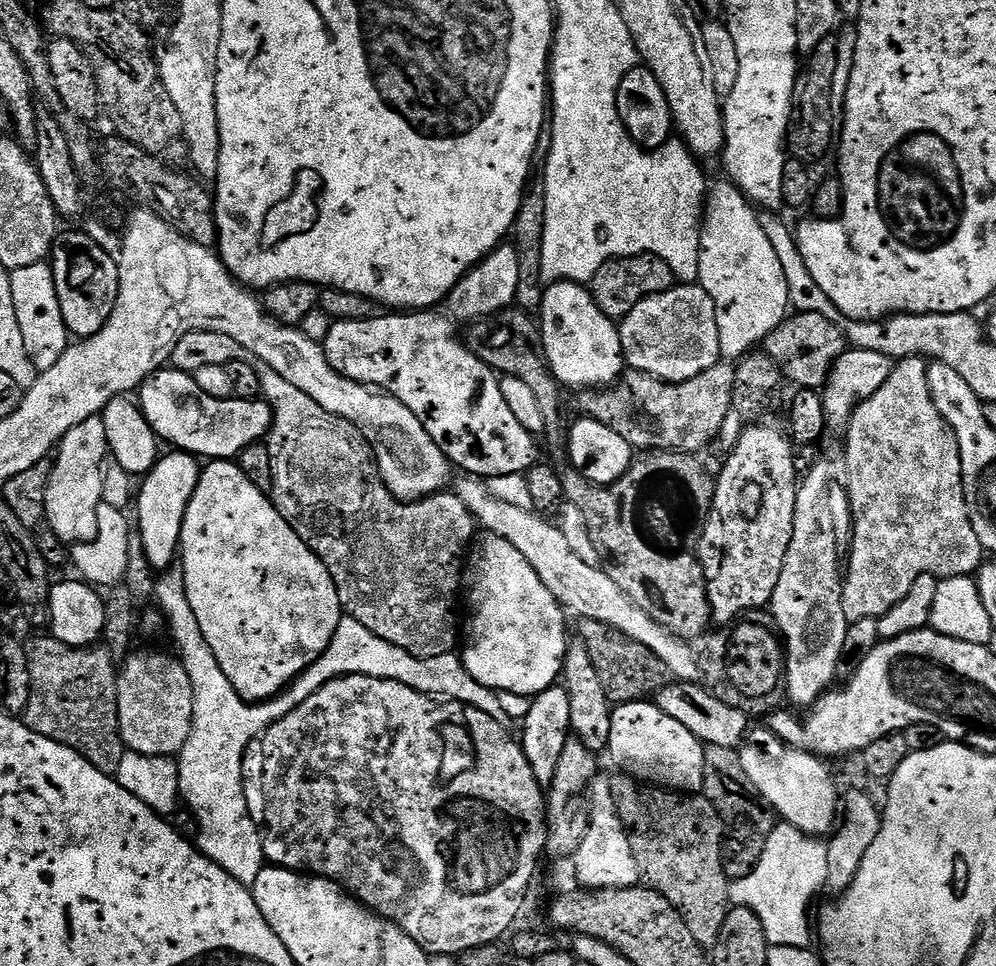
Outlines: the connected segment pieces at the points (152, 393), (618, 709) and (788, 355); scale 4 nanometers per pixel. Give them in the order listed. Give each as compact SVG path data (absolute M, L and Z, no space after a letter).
M171 366L145 378L138 389L138 403L149 429L156 431L168 446L209 461L239 457L246 446L261 443L272 426L272 409L267 400L210 398L210 394L198 386L195 375L179 372Z
M633 702L613 707L606 752L620 767L617 769L634 780L674 792L699 793L704 786L704 750L705 745L694 738L682 722L674 722L670 714L662 714L655 702Z
M796 312L789 315L762 342L768 357L779 366L785 381L793 380L797 389L823 389L832 364L846 351L842 330L834 322L822 318L822 314Z

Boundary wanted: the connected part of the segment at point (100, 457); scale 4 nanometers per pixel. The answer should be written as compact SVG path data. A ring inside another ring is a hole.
M103 415L91 416L86 418L86 422L78 422L78 426L71 428L55 449L52 473L44 495L44 518L50 531L65 545L85 544L98 534L98 506L102 502L102 478L109 456Z

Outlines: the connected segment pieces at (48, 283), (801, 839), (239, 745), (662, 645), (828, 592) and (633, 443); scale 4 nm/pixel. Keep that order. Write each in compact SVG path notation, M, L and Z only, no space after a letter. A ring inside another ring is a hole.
M41 262L34 266L22 266L11 269L11 274L14 310L18 313L22 339L26 342L26 354L30 354L30 362L34 362L37 373L45 372L54 366L54 362L58 362L58 358L62 358L70 343L70 333L62 318L62 306L58 302L52 265Z
M777 823L773 828L770 838L766 838L766 850L762 850L762 858L758 858L758 862L753 866L752 871L745 876L735 877L728 886L728 899L737 908L749 908L754 910L754 914L758 914L758 918L764 927L764 933L771 946L798 946L799 948L807 948L813 943L814 928L808 925L808 907L812 904L812 899L819 894L820 891L825 891L828 879L826 878L826 858L828 857L828 846L823 839L815 836L808 836L802 830L798 830L793 824Z
M173 566L157 576L160 576L156 580L156 600L160 603L158 611L180 647L178 658L184 664L186 674L190 674L190 686L194 692L192 729L190 738L186 738L186 746L178 753L180 768L171 756L147 756L125 751L114 778L126 790L130 790L134 798L146 802L150 810L165 818L171 817L171 812L179 806L181 792L200 827L200 851L215 864L222 866L222 870L226 870L226 874L230 874L240 884L250 886L266 867L264 842L256 821L248 812L244 793L244 751L275 720L290 714L290 710L306 702L306 698L326 686L326 682L340 676L393 680L423 692L426 696L469 704L471 708L490 714L494 722L505 723L496 692L474 682L459 655L447 652L423 660L414 654L406 654L406 650L386 642L386 638L370 634L362 622L354 622L354 618L346 615L341 615L330 646L326 646L323 654L301 676L296 677L281 695L263 702L243 700L234 686L230 686L230 678L222 674L222 666L218 666L214 650L210 650L210 646L206 646L206 638L202 638L202 626L198 626L198 618L194 618L194 610L190 610L188 581L183 571Z
M467 474L459 477L461 480L454 485L454 491L459 500L468 507L473 520L481 529L487 530L493 536L506 538L510 546L515 546L522 558L534 566L538 578L554 594L554 598L569 613L577 612L577 617L585 620L600 620L606 626L626 634L626 638L634 638L634 642L642 642L646 650L654 650L662 662L666 662L669 673L680 682L696 682L701 679L700 660L692 653L693 645L681 640L672 632L667 632L658 622L650 618L607 576L597 565L582 562L570 546L566 546L566 538L562 530L555 524L547 524L543 515L527 508L510 506L488 493L488 485L483 479Z
M843 451L832 452L825 460L820 460L808 473L803 473L796 489L796 505L794 506L794 538L790 538L790 546L786 550L786 562L782 566L782 578L778 578L778 586L774 586L774 594L770 605L770 613L776 619L775 627L782 637L782 647L784 649L784 679L783 683L788 684L788 696L796 704L810 706L825 692L833 687L832 679L836 676L836 671L842 668L844 655L842 654L842 642L846 642L846 630L850 621L842 610L842 594L844 593L844 582L842 579L842 552L840 556L840 536L847 537L852 530L852 508L848 504L848 490L845 484L848 475L848 462Z
M721 362L698 374L698 378L667 384L645 372L628 370L611 386L581 391L576 404L589 419L602 422L614 434L622 434L633 450L666 449L696 454L699 448L707 449L707 444L713 443L728 408L733 407L735 373L731 363Z

